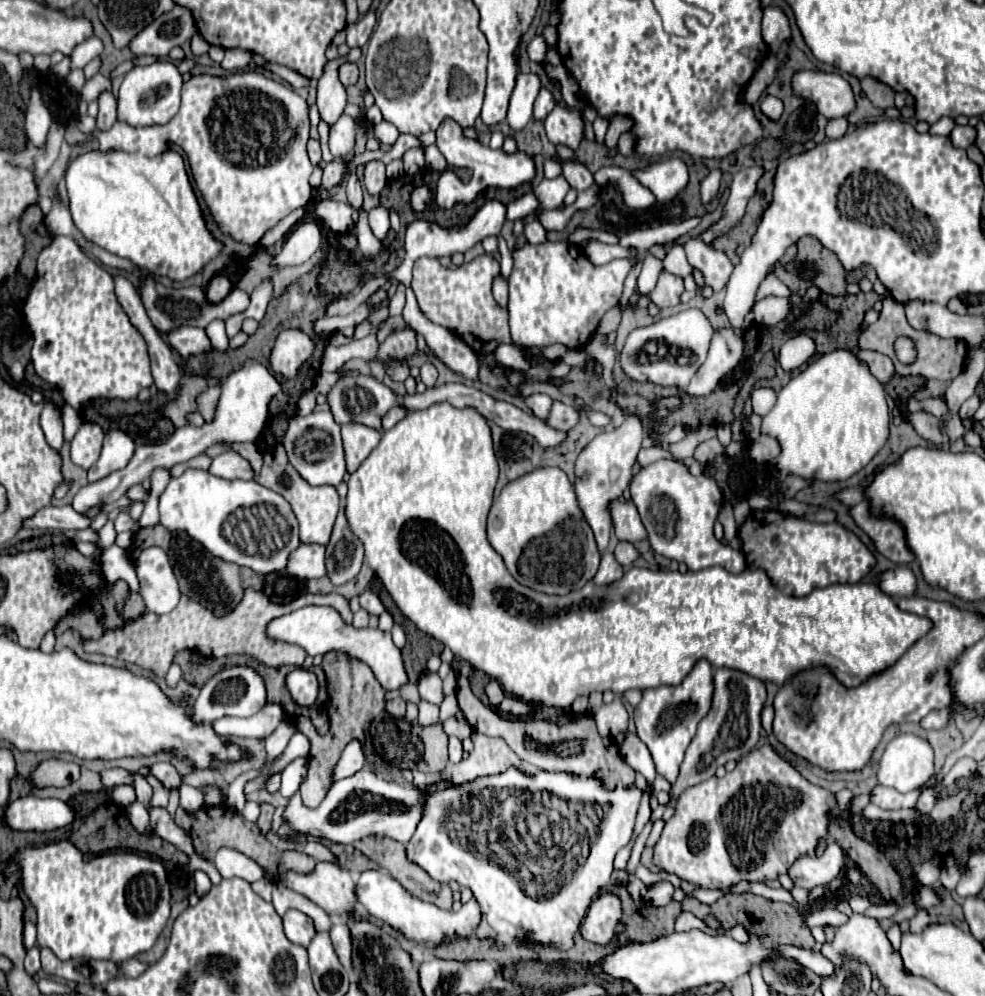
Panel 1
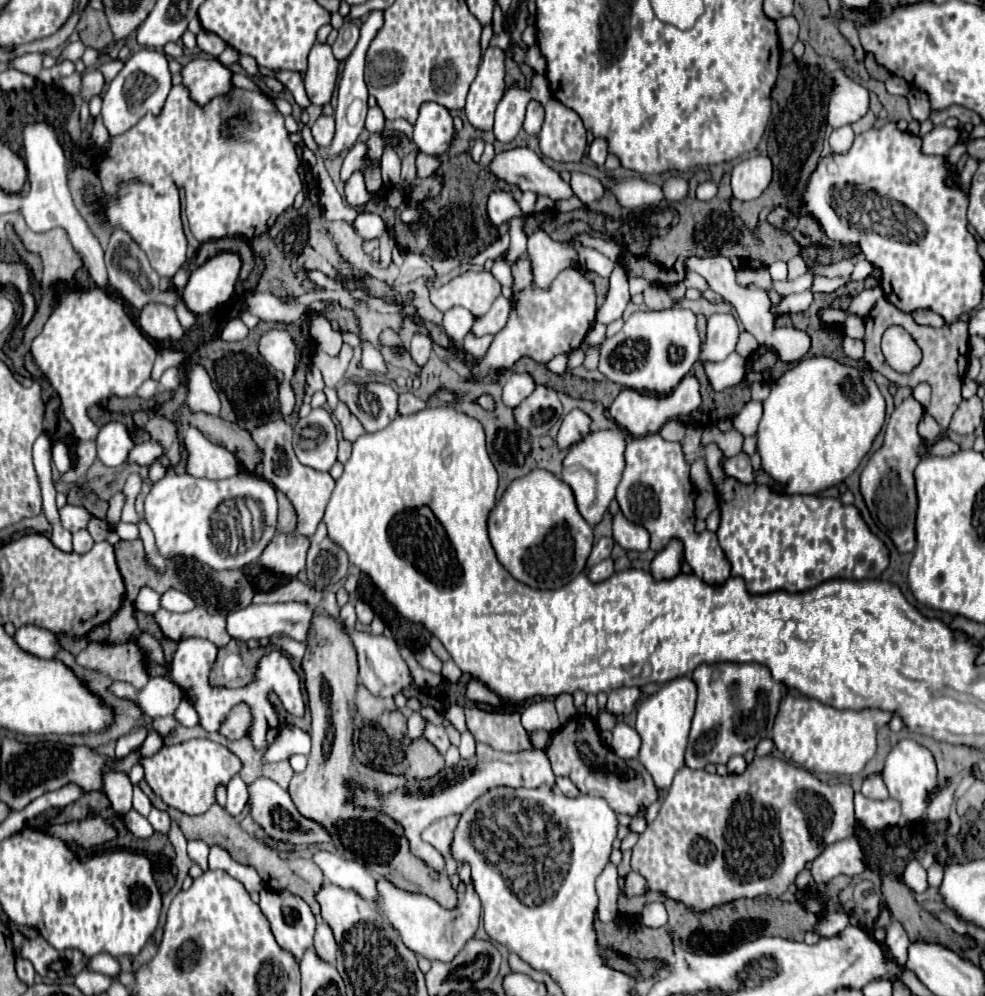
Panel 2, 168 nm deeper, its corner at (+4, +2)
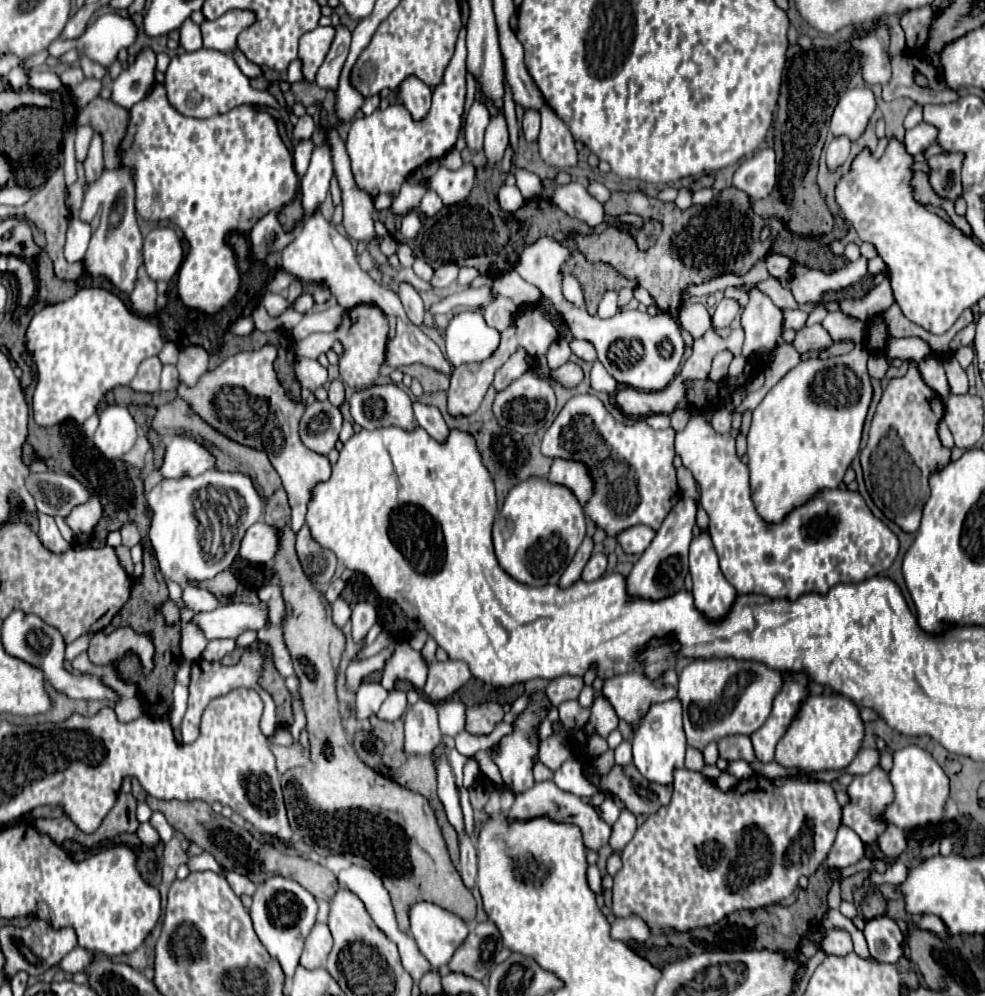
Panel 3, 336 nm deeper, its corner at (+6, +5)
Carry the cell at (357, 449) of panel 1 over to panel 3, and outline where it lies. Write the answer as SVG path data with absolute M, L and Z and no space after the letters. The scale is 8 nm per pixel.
M333 379L329 385L329 401L333 405L341 405L345 401L345 393L343 393L343 381L341 379Z

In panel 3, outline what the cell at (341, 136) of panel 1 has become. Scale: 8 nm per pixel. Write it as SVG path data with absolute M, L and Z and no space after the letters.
M303 115L297 119L297 123L293 127L293 137L303 141L303 139L309 139L313 135L313 131L315 131L315 121L309 115Z

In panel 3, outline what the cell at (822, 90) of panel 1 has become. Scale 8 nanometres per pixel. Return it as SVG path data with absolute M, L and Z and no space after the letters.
M867 87L849 89L837 103L831 117L831 133L833 137L849 137L849 141L857 141L869 125L869 119L875 111L875 97Z

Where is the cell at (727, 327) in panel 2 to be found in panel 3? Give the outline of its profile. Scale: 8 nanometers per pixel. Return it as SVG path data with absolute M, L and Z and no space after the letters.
M723 297L719 303L717 303L717 309L715 309L715 313L713 313L713 323L715 323L715 327L727 327L733 319L735 319L735 315L739 313L739 303L735 301L735 299L729 299L729 297Z

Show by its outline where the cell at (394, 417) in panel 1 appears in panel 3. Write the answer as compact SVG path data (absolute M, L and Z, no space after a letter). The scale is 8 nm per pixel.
M413 403L413 411L415 411L415 419L417 423L439 443L445 443L449 437L449 427L445 425L441 413L437 407L427 407L421 403Z

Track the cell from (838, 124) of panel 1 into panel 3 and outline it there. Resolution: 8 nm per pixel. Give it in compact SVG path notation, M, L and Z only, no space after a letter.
M837 137L829 143L827 147L827 169L829 171L837 171L847 161L849 147L851 143L847 141L847 137Z

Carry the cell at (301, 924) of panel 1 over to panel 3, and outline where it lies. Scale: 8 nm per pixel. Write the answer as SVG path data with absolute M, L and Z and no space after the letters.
M273 875L255 889L249 915L251 915L253 929L259 941L265 945L269 955L279 961L285 979L291 979L299 965L303 941L309 935L311 927L315 925L315 917L317 917L315 897L305 887L301 887L297 881L289 877Z

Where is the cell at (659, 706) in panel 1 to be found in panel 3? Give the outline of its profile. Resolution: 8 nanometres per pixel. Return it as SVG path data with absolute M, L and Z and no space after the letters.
M671 699L665 703L653 705L631 741L635 767L645 779L653 783L671 783L673 771L683 767L687 743L685 743L685 733L683 733L683 723L681 723L681 711L683 709L679 705L679 699Z

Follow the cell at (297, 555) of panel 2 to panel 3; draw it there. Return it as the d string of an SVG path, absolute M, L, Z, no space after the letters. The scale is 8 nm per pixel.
M265 521L253 523L239 547L239 555L251 563L271 563L271 557L275 557L275 549L279 547L279 537L275 537L275 529L265 525Z

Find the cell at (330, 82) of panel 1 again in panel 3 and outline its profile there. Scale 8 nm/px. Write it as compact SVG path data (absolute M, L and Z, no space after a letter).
M317 25L313 31L307 31L299 39L299 59L303 61L303 73L307 81L315 79L319 65L323 63L331 41L335 37L335 27Z

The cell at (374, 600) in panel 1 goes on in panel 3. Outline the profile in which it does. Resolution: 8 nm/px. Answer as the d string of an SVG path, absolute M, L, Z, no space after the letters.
M357 603L351 615L351 635L355 641L365 639L367 631L377 623L377 611L371 603Z

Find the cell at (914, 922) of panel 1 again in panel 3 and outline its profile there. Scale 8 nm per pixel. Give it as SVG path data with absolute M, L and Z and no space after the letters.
M887 915L869 919L863 929L869 953L881 963L895 963L903 955L903 935L893 919Z

